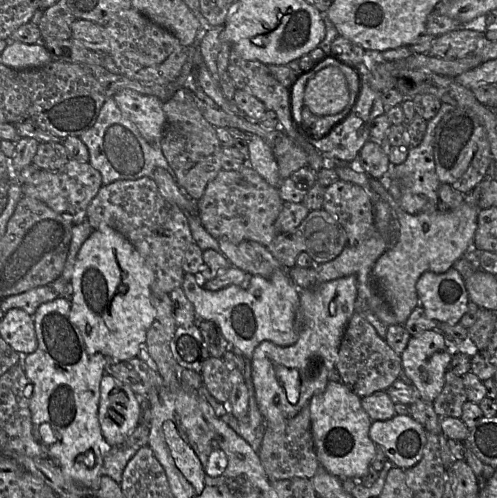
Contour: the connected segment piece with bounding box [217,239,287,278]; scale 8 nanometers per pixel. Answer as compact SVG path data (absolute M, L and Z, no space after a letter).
M225 239L217 240L221 253L233 267L265 278L270 278L277 272L287 273L287 270L274 258L267 247L257 242L246 240L233 243Z

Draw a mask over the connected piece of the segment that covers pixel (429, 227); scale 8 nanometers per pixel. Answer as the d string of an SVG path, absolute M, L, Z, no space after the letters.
M370 178L371 187L381 200L388 203L393 217L395 243L377 259L372 268L373 284L378 287L384 299L389 304L394 313L398 324L403 325L411 311L419 305L419 298L416 291L416 283L425 272L444 273L453 268L454 263L460 258L467 256L473 248L473 241L477 230L477 218L481 208L471 196L466 196L466 202L456 210L441 212L437 209L432 212L420 214L409 214L404 211L389 192L388 186L384 181Z

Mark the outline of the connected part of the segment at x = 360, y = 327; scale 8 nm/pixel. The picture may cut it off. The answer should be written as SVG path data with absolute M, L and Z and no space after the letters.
M355 313L349 320L338 352L336 370L341 382L356 395L365 397L376 391L386 391L403 372L401 356L380 337L375 328L360 314Z

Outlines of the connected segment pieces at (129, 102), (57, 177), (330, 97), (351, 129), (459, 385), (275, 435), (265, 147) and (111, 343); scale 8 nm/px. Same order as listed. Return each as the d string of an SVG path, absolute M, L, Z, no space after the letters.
M130 89L117 92L113 99L141 136L149 143L159 146L166 127L164 102L157 97L142 95Z
M69 159L57 170L43 170L41 177L34 184L24 184L22 194L47 203L73 225L86 221L87 208L103 186L102 177L89 162Z
M327 66L318 71L306 84L304 96L302 99L303 111L308 108L309 111L316 116L331 116L343 111L342 116L345 114L346 107L349 102L349 90L347 82L342 71L336 66Z
M365 84L351 112L328 136L311 143L324 157L356 160L363 145L370 140L372 121L385 113L381 95Z
M450 368L445 375L445 384L434 400L435 411L441 417L461 418L463 405L468 401L463 377L456 375Z
M309 403L287 422L265 428L258 456L270 482L290 478L311 479L317 473L320 463L311 432Z
M249 136L248 148L249 158L247 164L269 185L278 187L281 179L278 164L271 146L258 136Z
M107 225L99 226L97 229L94 229L79 249L69 283L71 286L71 320L81 332L87 347L87 351L90 355L98 353L105 357L111 357L120 361L144 356L146 335L156 318L156 309L152 303L153 272L144 258L135 248L135 246L127 238L125 238L122 234Z

